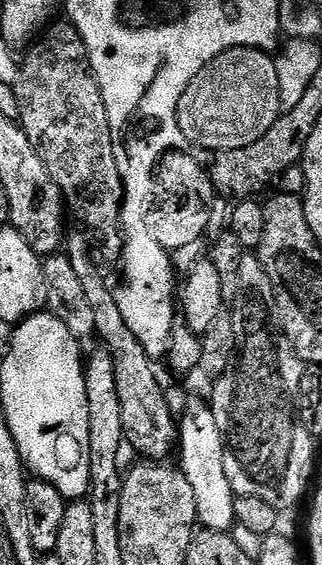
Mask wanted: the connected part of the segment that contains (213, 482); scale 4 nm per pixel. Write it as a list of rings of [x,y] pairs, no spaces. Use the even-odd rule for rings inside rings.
[[[204,402],[190,405],[185,415],[180,419],[180,455],[182,451],[182,463],[180,469],[186,477],[188,483],[192,485],[192,493],[196,493],[196,509],[198,510],[198,522],[207,531],[229,532],[235,526],[234,501],[235,493],[232,485],[228,485],[228,473],[224,473],[224,449],[226,442],[222,440],[220,425],[216,425],[216,417],[209,406]]]

